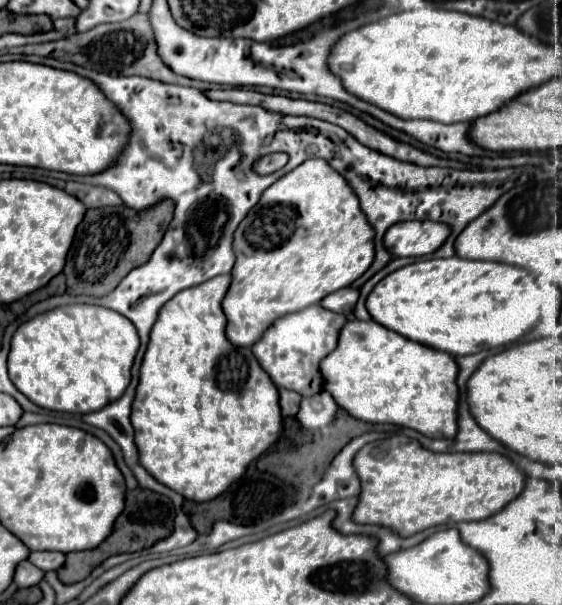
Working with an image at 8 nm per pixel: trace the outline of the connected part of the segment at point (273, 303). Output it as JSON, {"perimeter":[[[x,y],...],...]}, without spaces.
{"perimeter":[[[309,159],[295,167],[261,195],[259,203],[235,231],[233,249],[237,261],[231,271],[231,287],[223,301],[229,341],[239,347],[251,347],[275,319],[315,305],[329,293],[349,287],[375,259],[373,237],[375,231],[365,219],[357,195],[349,187],[347,179],[343,179],[327,161]]]}

